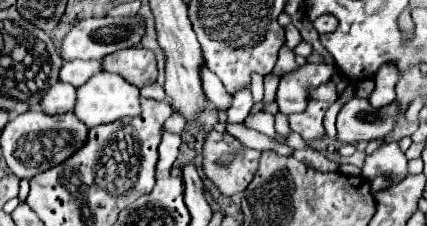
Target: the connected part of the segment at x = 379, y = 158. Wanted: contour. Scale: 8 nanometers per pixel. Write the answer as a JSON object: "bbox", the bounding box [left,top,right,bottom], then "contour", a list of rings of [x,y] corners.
{"bbox":[362,142,408,190],"contour":[[[396,142],[384,144],[372,156],[366,158],[366,162],[362,166],[362,174],[388,176],[390,186],[386,190],[390,190],[390,188],[398,186],[402,180],[406,180],[406,176],[408,176],[408,160],[400,152]]]}

